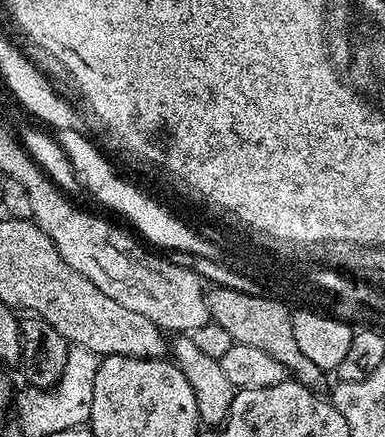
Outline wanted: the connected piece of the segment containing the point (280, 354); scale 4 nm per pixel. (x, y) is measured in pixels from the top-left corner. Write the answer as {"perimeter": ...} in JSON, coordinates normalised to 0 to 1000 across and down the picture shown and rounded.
{"perimeter":[[[566,652],[545,661],[538,673],[543,723],[569,751],[579,751],[605,771],[608,783],[644,787],[652,796],[673,796],[694,805],[735,833],[735,842],[756,858],[758,872],[782,874],[805,888],[831,886],[839,851],[777,799],[766,787],[766,757],[756,753],[761,721],[753,703],[730,691],[688,691],[678,684],[657,684],[642,668],[603,664],[600,657]]]}

